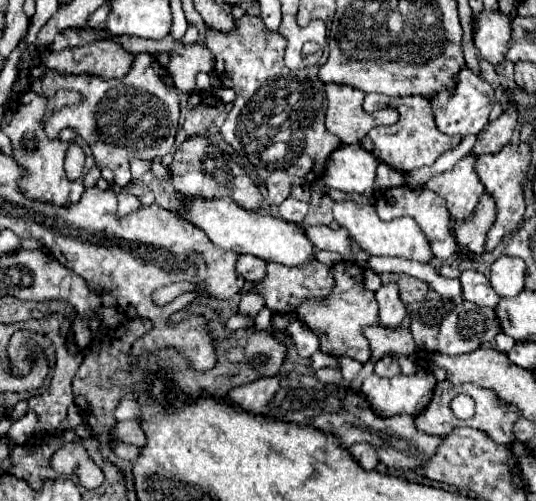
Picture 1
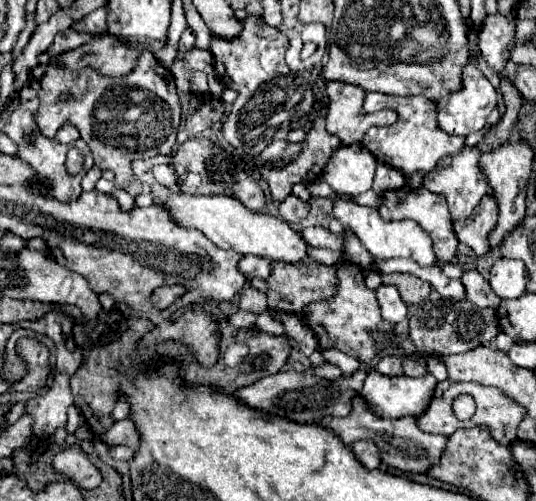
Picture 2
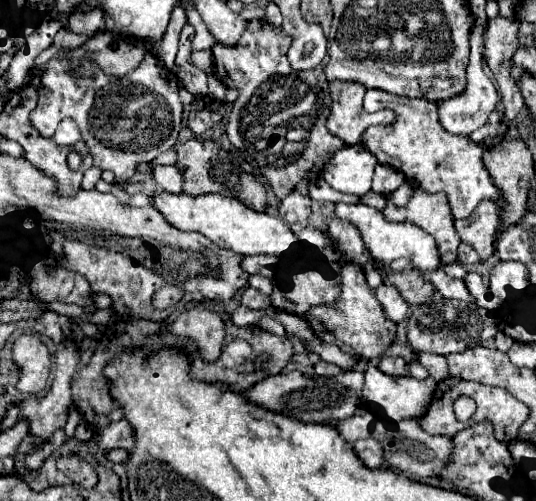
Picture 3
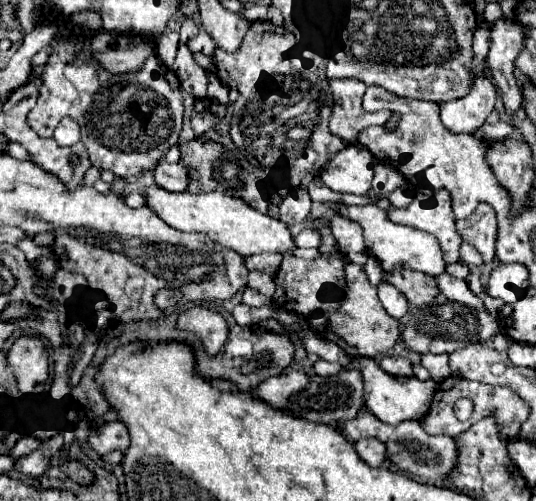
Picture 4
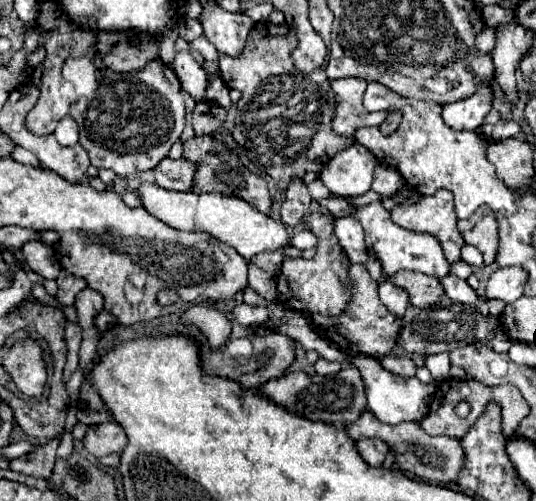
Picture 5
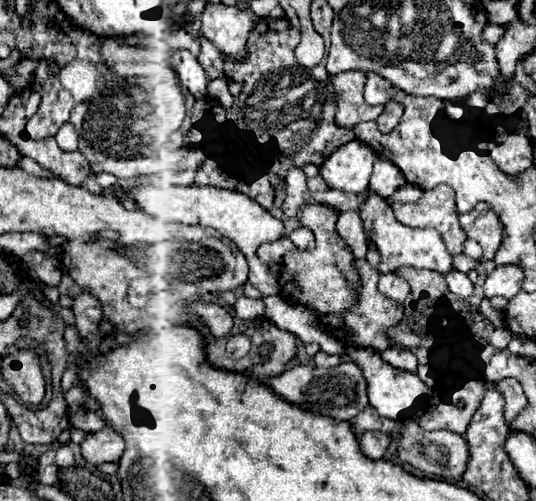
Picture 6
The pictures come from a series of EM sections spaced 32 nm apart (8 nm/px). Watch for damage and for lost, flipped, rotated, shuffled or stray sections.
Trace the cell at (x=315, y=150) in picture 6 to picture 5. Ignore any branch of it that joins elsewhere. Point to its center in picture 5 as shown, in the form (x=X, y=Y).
(x=284, y=119)

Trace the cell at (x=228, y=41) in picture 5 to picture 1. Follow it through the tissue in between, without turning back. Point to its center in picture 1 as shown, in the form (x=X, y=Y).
(x=218, y=16)

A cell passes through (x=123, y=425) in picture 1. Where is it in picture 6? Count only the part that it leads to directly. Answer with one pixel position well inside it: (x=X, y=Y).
(x=105, y=446)

